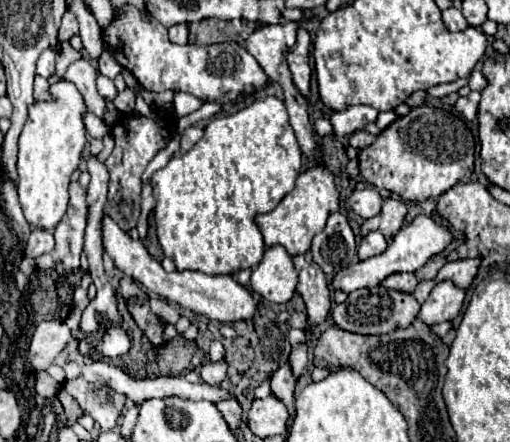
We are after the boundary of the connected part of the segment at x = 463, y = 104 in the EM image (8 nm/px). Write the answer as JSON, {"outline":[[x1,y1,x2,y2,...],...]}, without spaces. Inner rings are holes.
{"outline":[[470,91,466,97,458,97,458,101,456,101,454,107,456,107,468,121,472,121,472,119,476,119,478,101,480,101,480,93,478,93,478,91]]}

